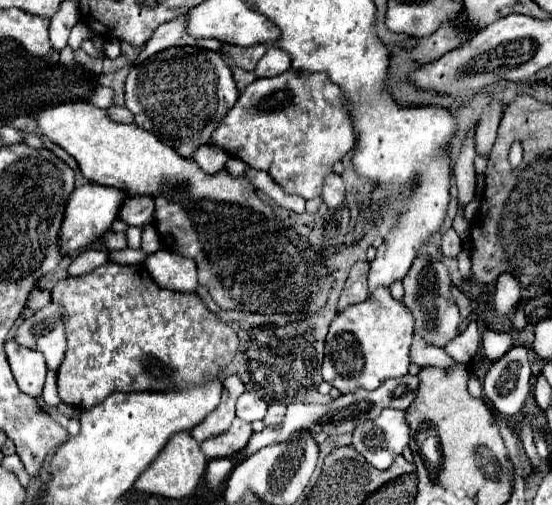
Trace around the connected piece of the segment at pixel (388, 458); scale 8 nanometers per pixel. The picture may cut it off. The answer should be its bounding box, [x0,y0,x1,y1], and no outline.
[352,409,410,469]

